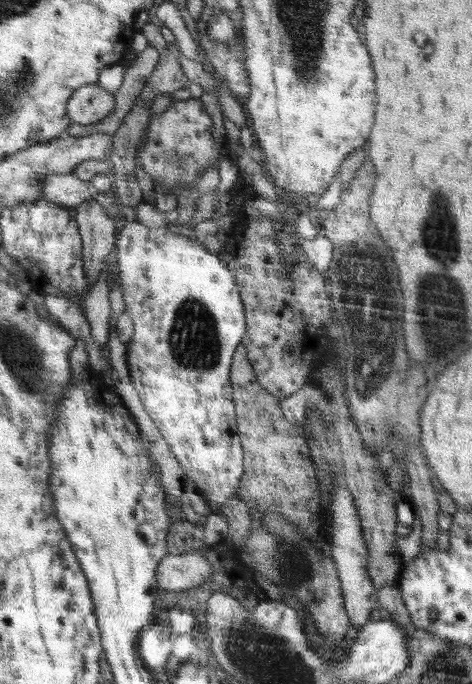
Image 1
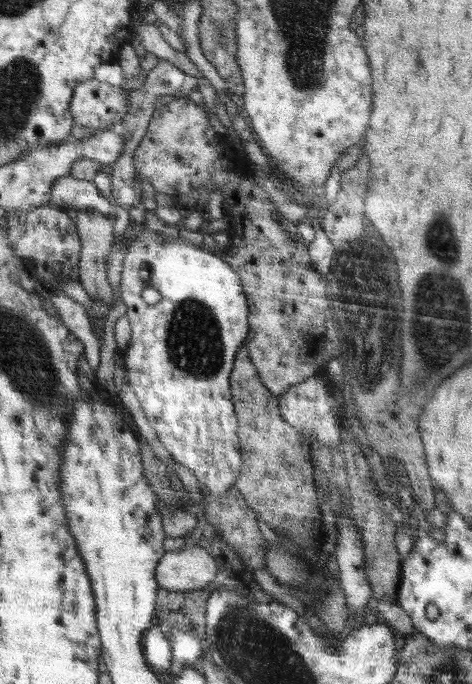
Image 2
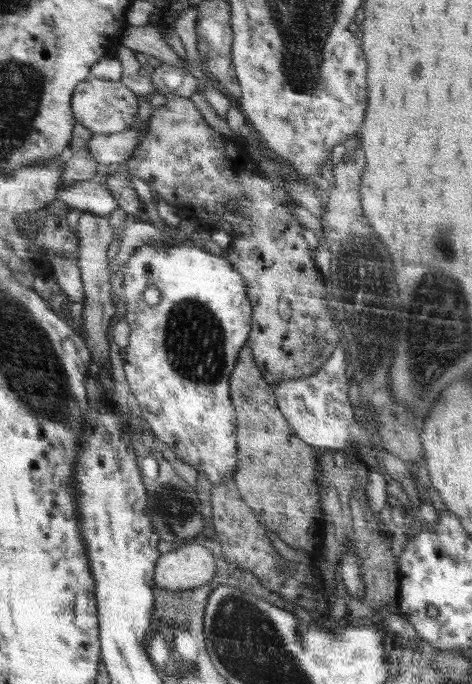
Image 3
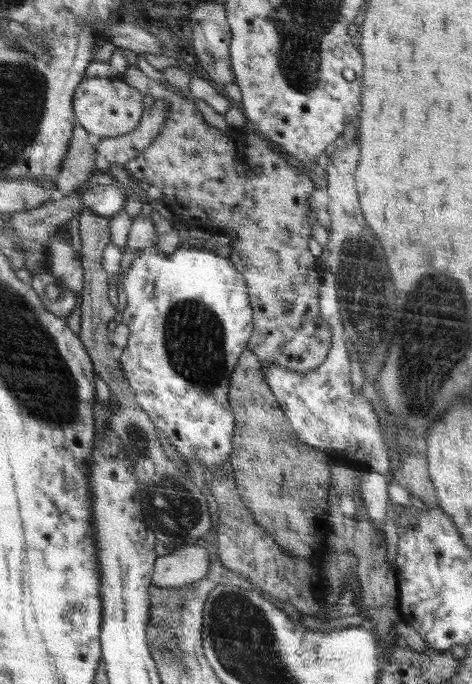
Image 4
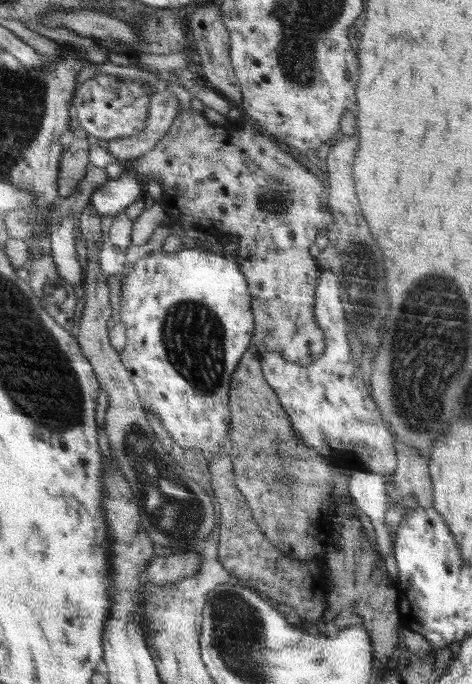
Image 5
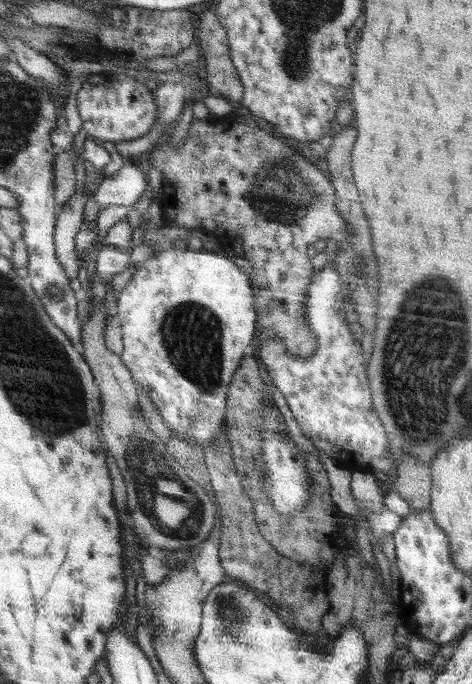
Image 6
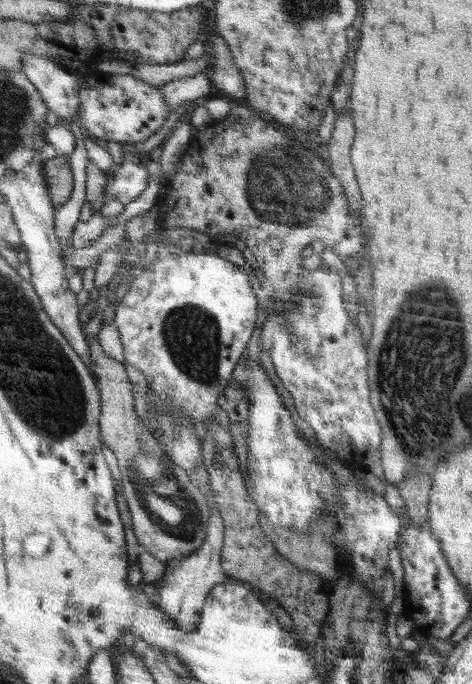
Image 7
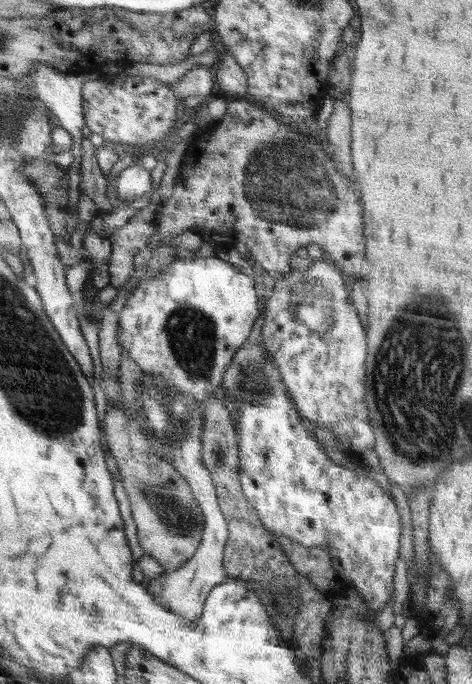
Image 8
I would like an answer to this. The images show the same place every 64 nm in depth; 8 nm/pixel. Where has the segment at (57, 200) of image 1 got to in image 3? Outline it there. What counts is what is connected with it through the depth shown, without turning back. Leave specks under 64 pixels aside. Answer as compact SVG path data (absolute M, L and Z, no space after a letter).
M97 180L79 183L74 187L62 186L58 200L67 202L72 209L92 212L102 217L109 217L116 210L121 209L118 197L107 185L102 185Z

